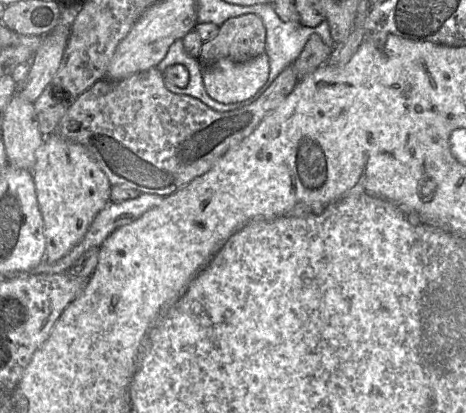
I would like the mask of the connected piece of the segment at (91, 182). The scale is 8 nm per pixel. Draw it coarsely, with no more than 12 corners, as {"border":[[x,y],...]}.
{"border":[[45,136],[33,179],[45,261],[65,256],[110,201],[86,148]]}

